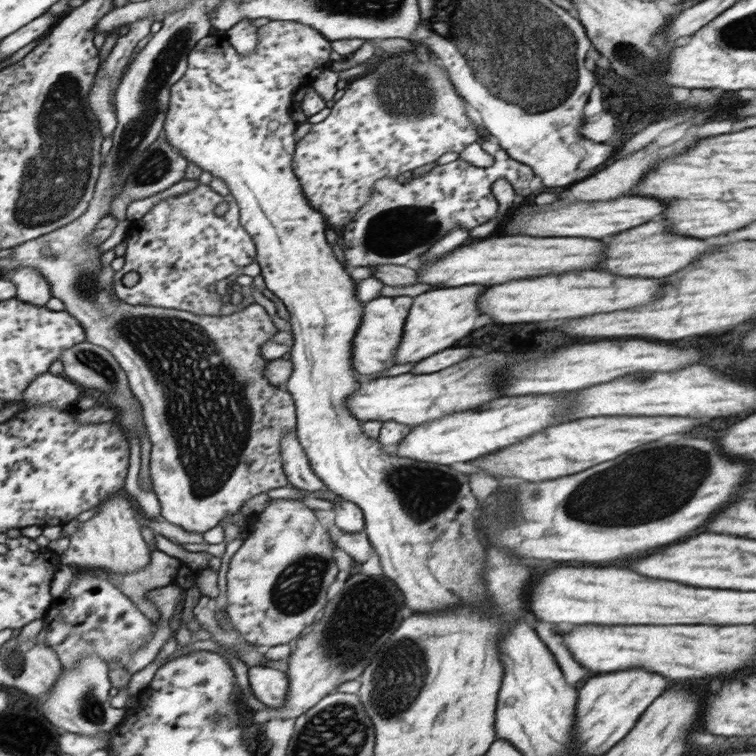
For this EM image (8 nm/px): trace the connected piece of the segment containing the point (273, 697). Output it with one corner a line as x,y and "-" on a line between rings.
249,666
250,685
260,701
280,708
288,698
290,679
285,672
272,667

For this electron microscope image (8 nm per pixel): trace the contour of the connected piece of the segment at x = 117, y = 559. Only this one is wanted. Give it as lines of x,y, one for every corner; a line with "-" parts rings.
124,493
114,496
106,500
100,509
98,515
78,524
78,530
70,536
70,547
62,554
63,564
76,564
88,570
102,570
120,576
148,568
152,564
152,550
142,534
142,523
128,496

